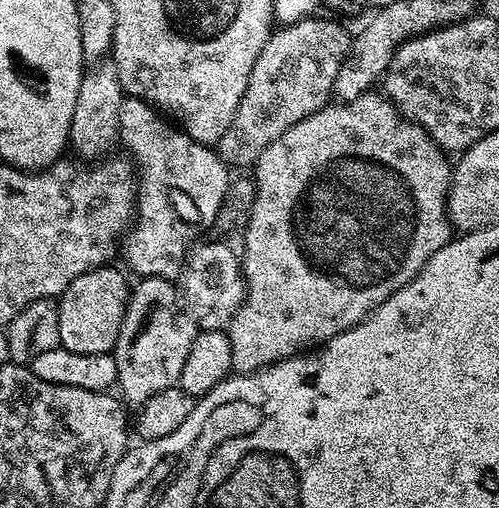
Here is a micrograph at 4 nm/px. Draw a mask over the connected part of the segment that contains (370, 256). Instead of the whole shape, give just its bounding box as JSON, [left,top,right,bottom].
[226,90,454,372]

